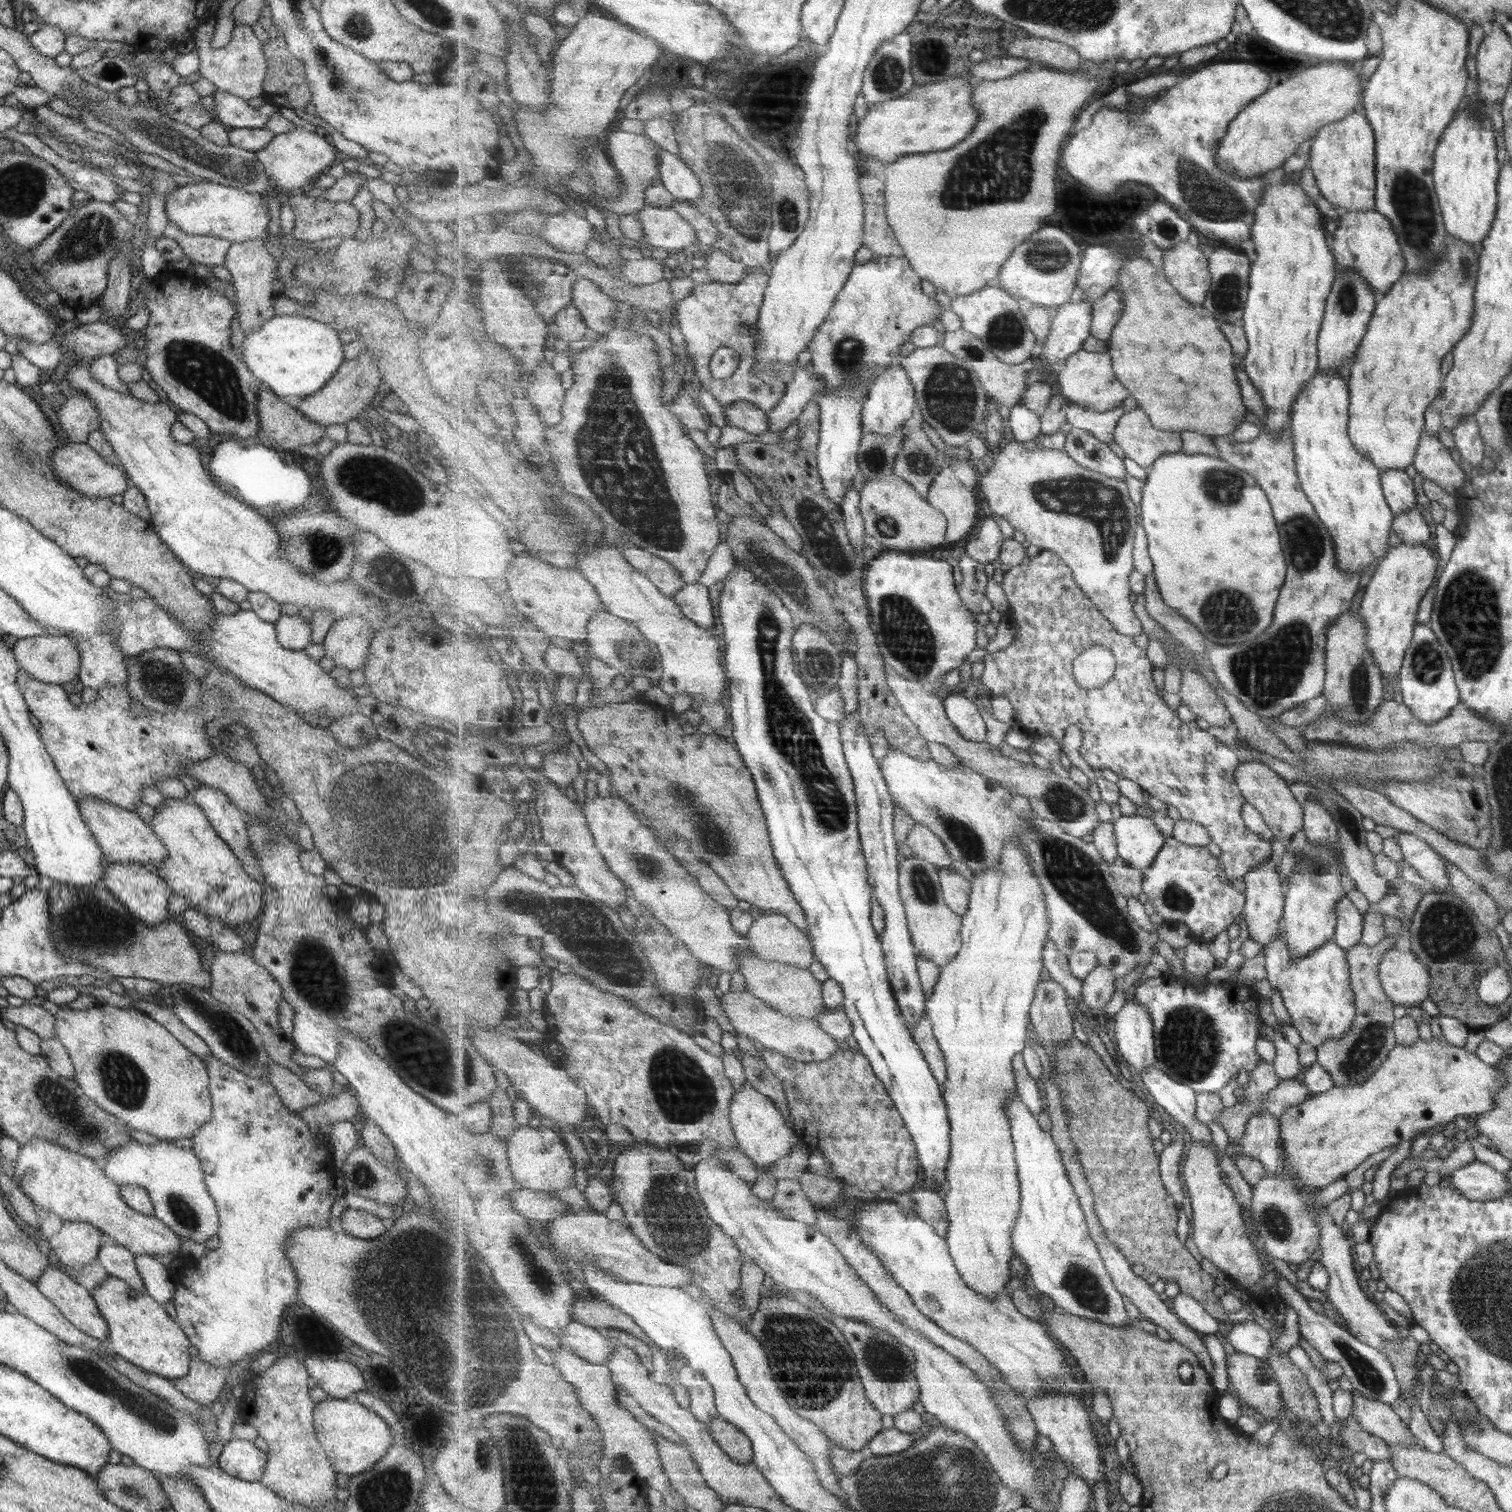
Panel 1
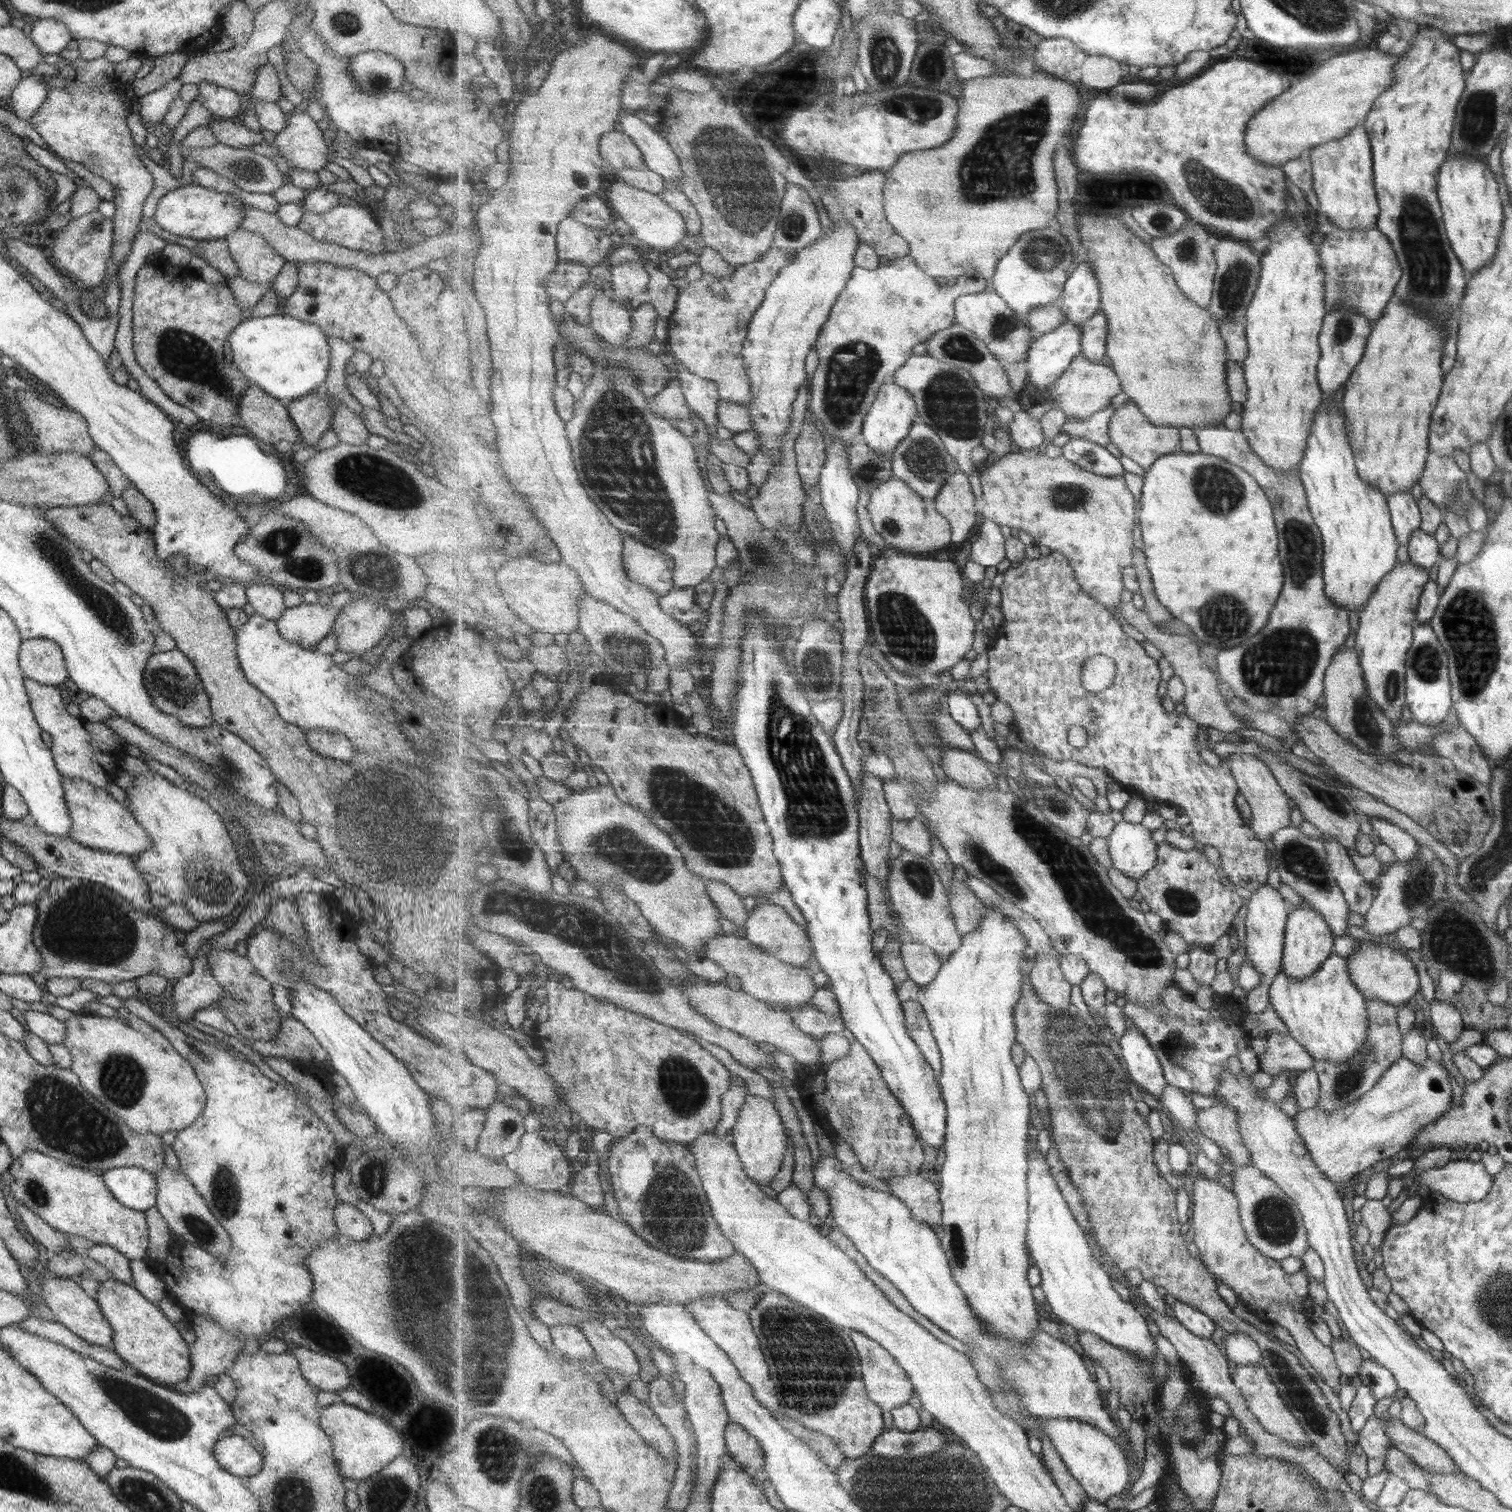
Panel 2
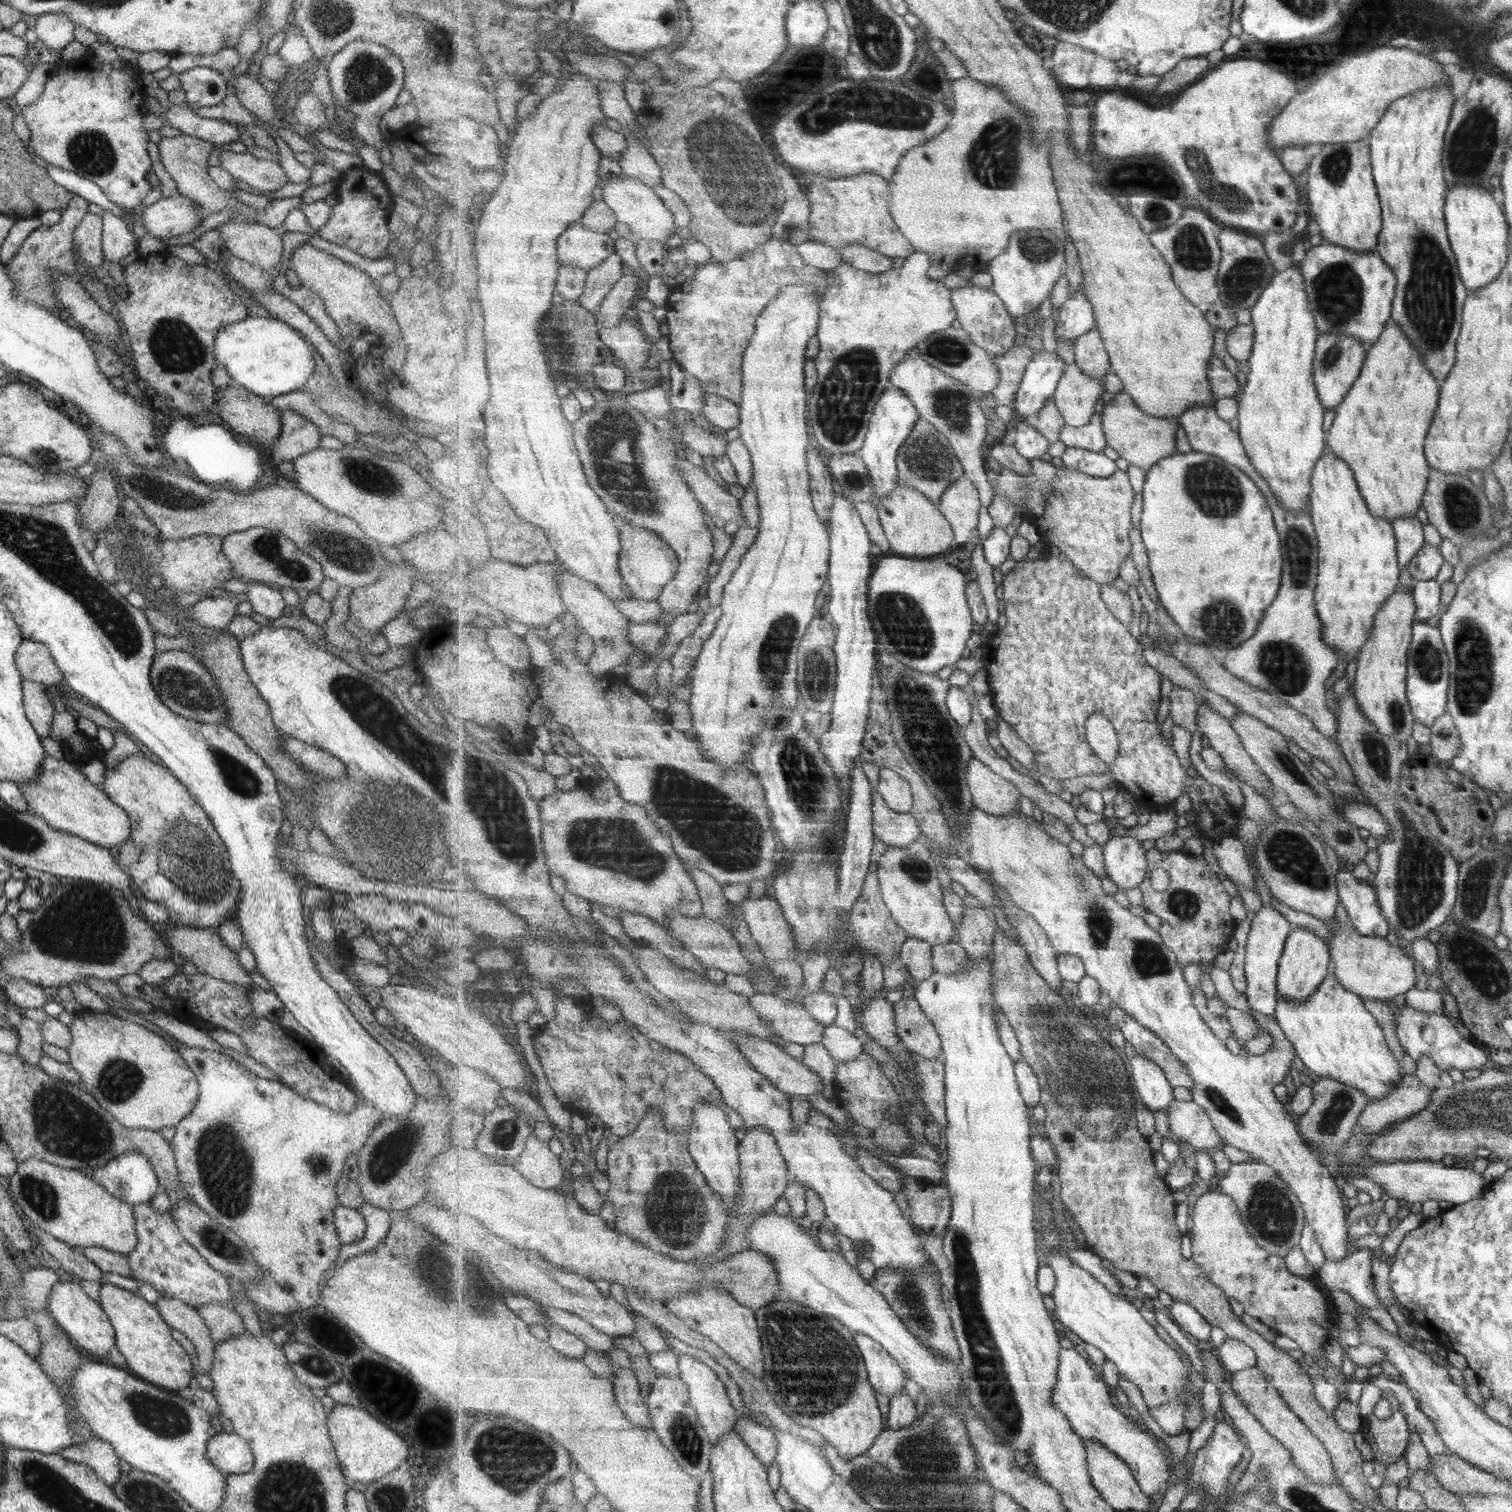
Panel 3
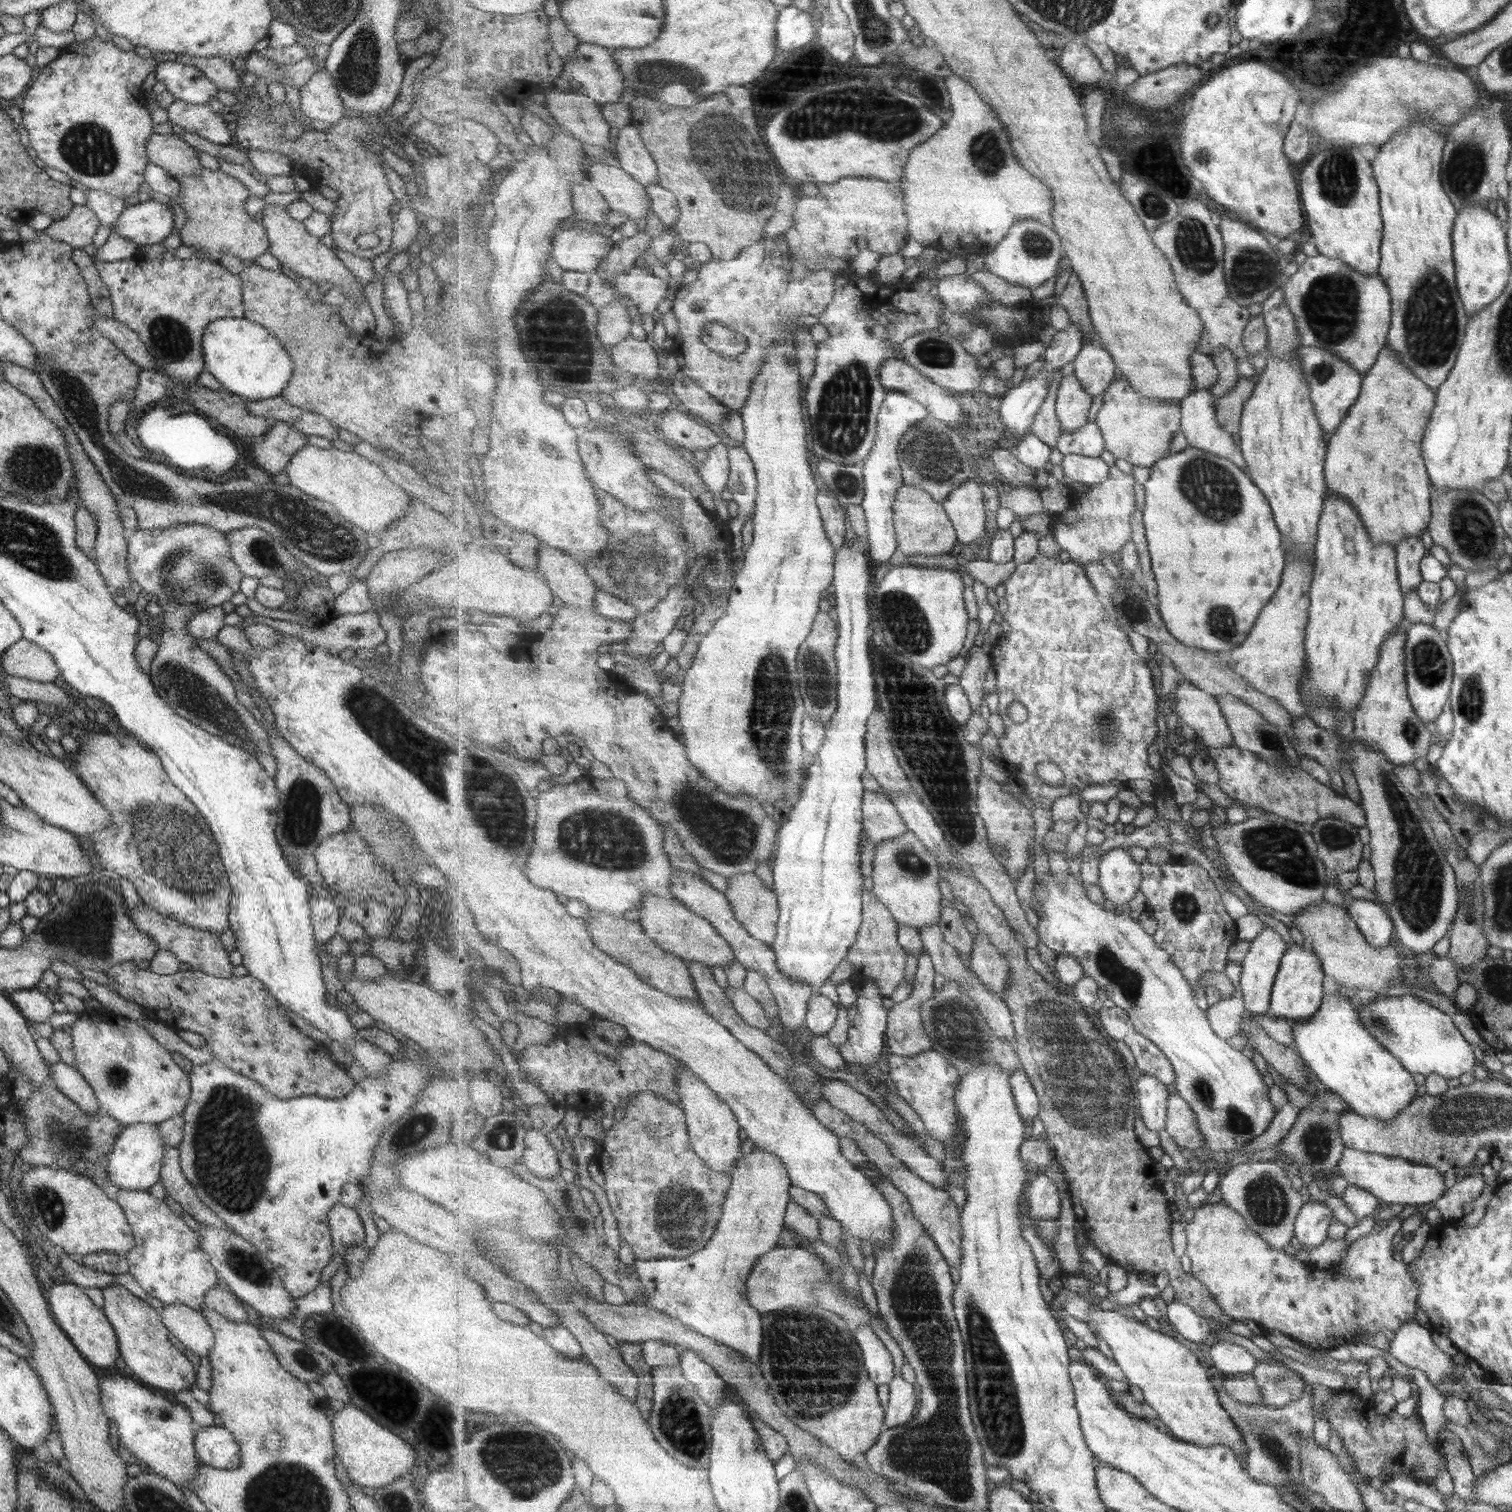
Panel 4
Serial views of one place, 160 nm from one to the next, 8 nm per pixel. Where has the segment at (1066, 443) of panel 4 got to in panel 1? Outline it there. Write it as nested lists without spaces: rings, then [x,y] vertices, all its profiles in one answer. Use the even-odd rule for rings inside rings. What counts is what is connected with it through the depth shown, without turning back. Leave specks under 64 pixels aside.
[[[1069,404],[1068,407],[1067,419],[1073,427],[1089,431],[1106,444],[1110,445],[1115,442],[1114,434],[1117,430],[1118,420],[1126,414],[1123,408],[1098,412],[1078,405]]]

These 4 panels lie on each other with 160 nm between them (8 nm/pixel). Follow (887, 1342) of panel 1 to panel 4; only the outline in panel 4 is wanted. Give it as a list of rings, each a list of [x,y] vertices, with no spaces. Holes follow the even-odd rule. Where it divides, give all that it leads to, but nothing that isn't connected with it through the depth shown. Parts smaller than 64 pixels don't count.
[[[856,1326],[855,1338],[862,1348],[869,1377],[876,1384],[889,1384],[893,1374],[893,1356],[887,1350],[887,1346],[879,1340],[879,1336],[873,1332],[870,1326]]]

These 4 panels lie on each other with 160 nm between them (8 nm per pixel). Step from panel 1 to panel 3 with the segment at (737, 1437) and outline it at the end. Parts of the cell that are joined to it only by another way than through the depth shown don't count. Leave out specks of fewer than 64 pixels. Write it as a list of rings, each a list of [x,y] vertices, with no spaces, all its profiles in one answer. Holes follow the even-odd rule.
[[[741,1417],[733,1431],[741,1435],[745,1444],[753,1449],[765,1468],[776,1462],[778,1442],[776,1434],[771,1429],[767,1429],[753,1419]]]

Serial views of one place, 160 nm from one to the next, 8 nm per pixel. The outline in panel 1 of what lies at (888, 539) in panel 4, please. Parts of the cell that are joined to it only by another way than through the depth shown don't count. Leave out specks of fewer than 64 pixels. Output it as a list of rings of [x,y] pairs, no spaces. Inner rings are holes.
[[[893,366],[884,369],[876,377],[869,390],[868,401],[864,408],[864,433],[877,433],[877,435],[893,435],[903,429],[905,422],[913,416],[916,405],[916,391],[909,379],[909,374],[903,366]]]

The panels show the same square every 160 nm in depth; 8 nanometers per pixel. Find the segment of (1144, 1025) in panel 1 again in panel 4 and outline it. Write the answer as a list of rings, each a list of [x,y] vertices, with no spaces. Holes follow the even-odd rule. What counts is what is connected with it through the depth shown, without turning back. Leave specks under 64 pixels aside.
[[[1141,1073],[1135,1083],[1140,1098],[1141,1116],[1146,1128],[1156,1133],[1166,1131],[1168,1121],[1169,1090],[1161,1079]]]

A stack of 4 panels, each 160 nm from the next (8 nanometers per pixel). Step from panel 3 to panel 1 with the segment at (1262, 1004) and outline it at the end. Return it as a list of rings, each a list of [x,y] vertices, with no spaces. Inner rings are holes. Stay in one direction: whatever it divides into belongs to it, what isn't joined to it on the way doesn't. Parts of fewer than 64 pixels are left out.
[[[1269,856],[1267,861],[1257,863],[1257,865],[1253,866],[1253,869],[1249,871],[1243,879],[1245,882],[1245,925],[1247,925],[1248,936],[1262,946],[1261,951],[1263,951],[1263,946],[1268,945],[1279,933],[1279,927],[1282,925],[1283,921],[1284,898],[1283,894],[1281,894],[1279,878],[1277,878],[1277,874],[1275,874],[1275,866],[1273,866],[1271,862],[1271,856]]]

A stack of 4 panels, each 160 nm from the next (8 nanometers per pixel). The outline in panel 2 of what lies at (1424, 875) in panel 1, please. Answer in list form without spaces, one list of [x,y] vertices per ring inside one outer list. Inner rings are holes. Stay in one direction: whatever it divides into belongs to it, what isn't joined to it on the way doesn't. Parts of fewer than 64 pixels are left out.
[[[1369,817],[1368,821],[1381,843],[1391,848],[1395,861],[1407,864],[1417,856],[1418,844],[1402,828],[1377,817]]]

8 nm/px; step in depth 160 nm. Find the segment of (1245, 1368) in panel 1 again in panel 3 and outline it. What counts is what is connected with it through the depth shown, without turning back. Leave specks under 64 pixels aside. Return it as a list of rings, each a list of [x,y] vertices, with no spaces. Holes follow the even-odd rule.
[[[1256,1367],[1241,1370],[1232,1376],[1230,1382],[1239,1399],[1245,1404],[1245,1409],[1249,1411],[1257,1422],[1271,1435],[1276,1438],[1285,1450],[1289,1451],[1292,1460],[1301,1473],[1315,1484],[1336,1484],[1339,1483],[1333,1476],[1331,1462],[1327,1451],[1317,1440],[1314,1434],[1309,1432],[1308,1427],[1301,1422],[1301,1419],[1292,1413],[1291,1408],[1283,1404],[1279,1398],[1279,1392],[1272,1384],[1261,1375]]]

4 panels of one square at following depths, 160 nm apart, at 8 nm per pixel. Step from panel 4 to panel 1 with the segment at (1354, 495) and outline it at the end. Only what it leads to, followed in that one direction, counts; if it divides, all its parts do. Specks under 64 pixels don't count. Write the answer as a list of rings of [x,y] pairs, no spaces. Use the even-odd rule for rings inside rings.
[[[1446,234],[1444,239],[1444,251],[1434,264],[1426,266],[1425,273],[1423,269],[1404,270],[1390,289],[1377,297],[1365,334],[1354,352],[1353,364],[1349,366],[1347,437],[1380,473],[1390,468],[1404,471],[1412,464],[1419,435],[1424,430],[1423,413],[1441,389],[1441,360],[1471,324],[1478,252],[1458,238]]]

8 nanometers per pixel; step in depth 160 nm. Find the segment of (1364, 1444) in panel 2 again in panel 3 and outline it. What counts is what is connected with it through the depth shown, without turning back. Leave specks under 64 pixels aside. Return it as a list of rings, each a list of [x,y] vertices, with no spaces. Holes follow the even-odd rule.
[[[1398,1411],[1385,1419],[1377,1418],[1373,1413],[1363,1419],[1361,1432],[1373,1453],[1372,1461],[1382,1466],[1393,1464],[1404,1454],[1408,1441],[1410,1432],[1405,1419]]]

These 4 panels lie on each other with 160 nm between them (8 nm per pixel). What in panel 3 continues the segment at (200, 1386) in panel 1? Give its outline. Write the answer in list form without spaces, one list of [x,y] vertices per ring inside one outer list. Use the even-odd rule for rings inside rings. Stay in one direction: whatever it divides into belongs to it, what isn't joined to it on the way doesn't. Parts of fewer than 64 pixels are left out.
[[[219,1303],[202,1304],[195,1308],[202,1316],[203,1324],[208,1329],[213,1346],[227,1338],[241,1336],[244,1332],[243,1322],[239,1314],[228,1305]]]

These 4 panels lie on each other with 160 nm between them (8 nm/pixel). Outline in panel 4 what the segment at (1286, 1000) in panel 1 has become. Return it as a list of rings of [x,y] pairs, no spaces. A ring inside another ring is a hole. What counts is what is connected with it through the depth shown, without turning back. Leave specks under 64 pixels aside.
[[[1337,990],[1322,996],[1319,1008],[1307,1020],[1292,1022],[1293,1049],[1304,1058],[1319,1086],[1335,1093],[1353,1113],[1391,1121],[1417,1097],[1415,1083],[1401,1063],[1363,1028],[1354,1006],[1350,995],[1340,996]]]

